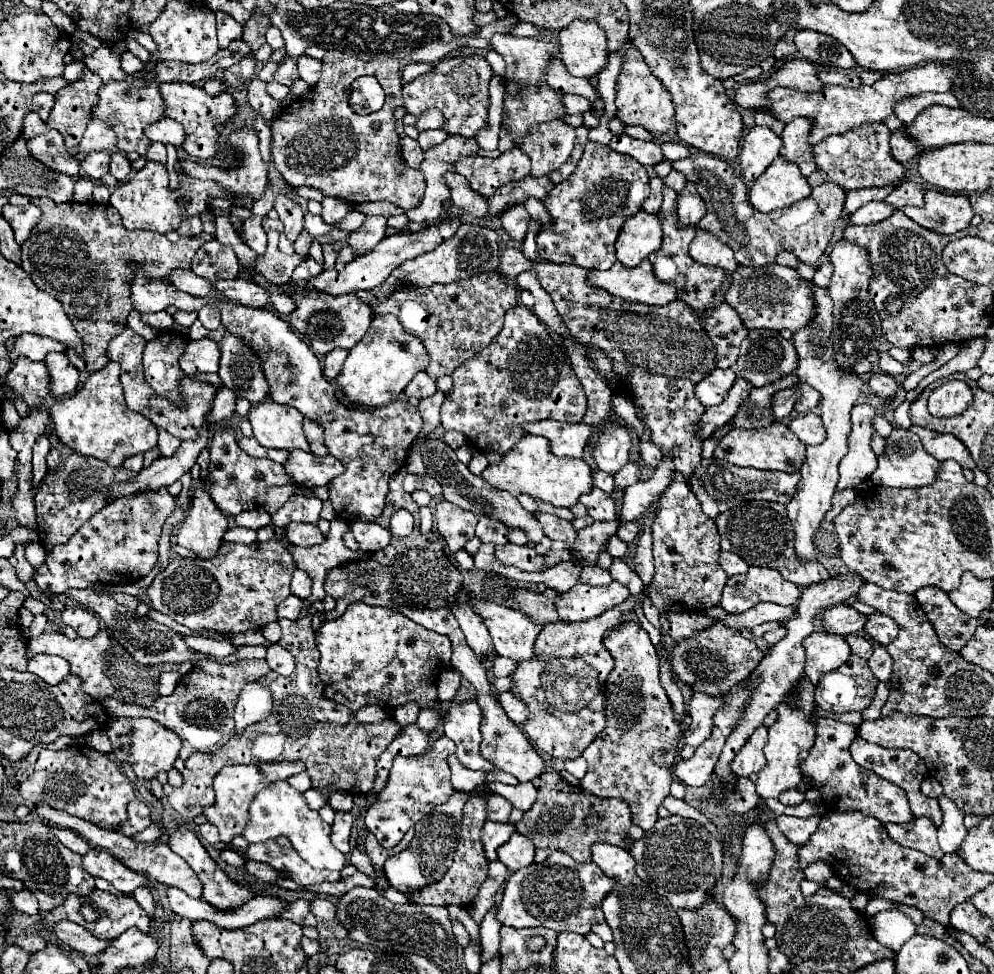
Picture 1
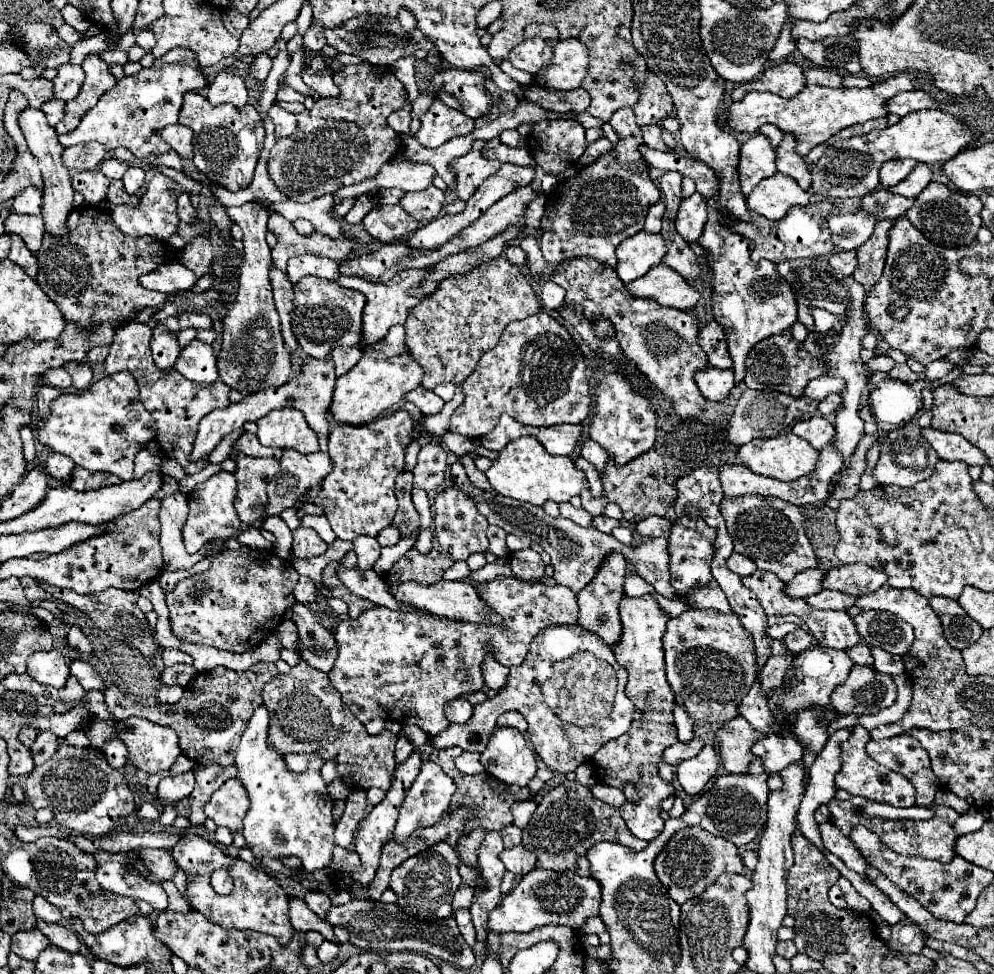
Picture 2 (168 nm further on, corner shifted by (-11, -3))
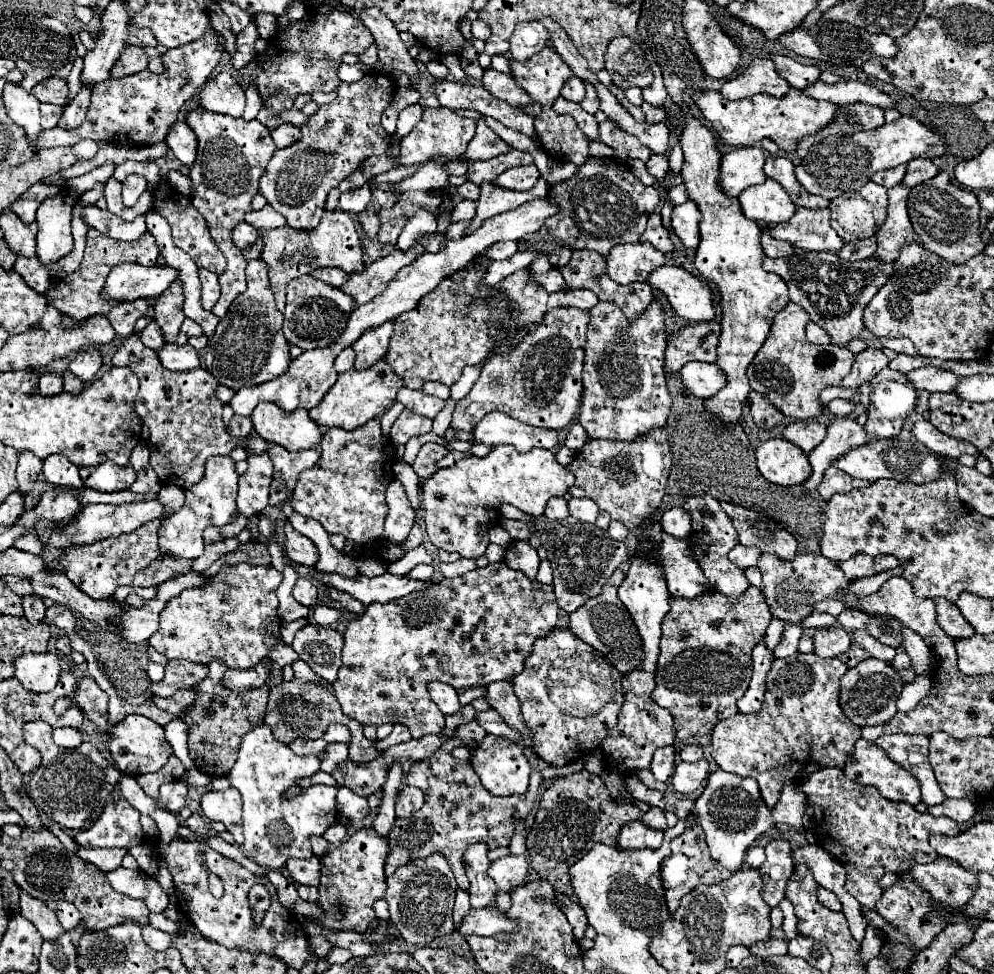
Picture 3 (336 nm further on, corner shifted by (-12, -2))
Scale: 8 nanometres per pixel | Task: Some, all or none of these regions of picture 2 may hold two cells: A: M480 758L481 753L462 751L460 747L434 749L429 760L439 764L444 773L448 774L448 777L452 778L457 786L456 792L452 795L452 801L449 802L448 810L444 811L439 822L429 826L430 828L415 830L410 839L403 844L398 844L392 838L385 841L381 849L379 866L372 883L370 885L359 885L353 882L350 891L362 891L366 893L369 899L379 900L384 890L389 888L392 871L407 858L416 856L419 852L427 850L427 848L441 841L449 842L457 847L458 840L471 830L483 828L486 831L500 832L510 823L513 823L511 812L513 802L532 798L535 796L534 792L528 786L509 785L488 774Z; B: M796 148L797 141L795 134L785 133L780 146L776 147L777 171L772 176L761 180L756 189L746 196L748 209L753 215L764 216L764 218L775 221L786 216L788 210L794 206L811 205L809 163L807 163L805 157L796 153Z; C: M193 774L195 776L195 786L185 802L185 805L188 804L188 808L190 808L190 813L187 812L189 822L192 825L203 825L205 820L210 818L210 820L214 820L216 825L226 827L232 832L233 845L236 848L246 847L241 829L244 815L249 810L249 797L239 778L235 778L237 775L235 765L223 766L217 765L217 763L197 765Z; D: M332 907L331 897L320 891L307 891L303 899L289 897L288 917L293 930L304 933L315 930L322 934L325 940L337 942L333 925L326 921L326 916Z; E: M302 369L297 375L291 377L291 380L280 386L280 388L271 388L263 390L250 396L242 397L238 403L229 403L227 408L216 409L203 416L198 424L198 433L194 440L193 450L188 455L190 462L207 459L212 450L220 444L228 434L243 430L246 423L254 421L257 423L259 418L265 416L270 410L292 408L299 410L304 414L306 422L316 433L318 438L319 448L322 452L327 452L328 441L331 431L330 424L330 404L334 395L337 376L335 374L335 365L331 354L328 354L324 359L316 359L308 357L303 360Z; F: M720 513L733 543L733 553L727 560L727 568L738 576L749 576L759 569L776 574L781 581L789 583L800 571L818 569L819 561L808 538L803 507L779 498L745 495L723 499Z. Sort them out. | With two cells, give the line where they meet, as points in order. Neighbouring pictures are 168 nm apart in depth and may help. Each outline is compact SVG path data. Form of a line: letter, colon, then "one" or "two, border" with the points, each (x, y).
A: two, border (463, 751), (454, 759), (454, 766), (458, 770), (469, 774), (485, 772)
B: two, border (777, 171), (779, 170), (787, 174), (809, 192)
C: two, border (234, 777), (230, 777), (204, 804), (203, 811), (207, 817)
D: two, border (303, 899), (313, 911), (325, 921)
E: one
F: two, border (733, 552), (736, 551), (749, 557), (758, 568)

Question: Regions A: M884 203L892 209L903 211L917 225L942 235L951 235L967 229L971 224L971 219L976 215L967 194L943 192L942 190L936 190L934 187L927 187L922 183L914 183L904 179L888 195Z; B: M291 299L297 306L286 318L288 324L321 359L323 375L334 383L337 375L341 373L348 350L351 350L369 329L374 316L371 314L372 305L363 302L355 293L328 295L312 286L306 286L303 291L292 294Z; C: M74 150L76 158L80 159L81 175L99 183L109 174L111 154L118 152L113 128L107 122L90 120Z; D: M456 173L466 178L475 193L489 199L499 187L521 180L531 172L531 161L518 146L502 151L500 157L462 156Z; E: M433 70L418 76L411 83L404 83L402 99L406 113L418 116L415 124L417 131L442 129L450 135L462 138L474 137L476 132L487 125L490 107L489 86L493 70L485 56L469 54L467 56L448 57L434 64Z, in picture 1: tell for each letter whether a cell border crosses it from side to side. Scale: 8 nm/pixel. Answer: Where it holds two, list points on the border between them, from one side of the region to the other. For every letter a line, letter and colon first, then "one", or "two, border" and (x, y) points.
A: two, border (927, 187), (924, 190), (923, 202), (920, 206), (906, 205), (900, 209)
B: two, border (347, 350), (342, 347), (336, 347), (330, 350), (322, 359)
C: two, border (110, 154), (104, 150), (93, 151), (80, 159)
D: one
E: two, border (419, 116), (426, 107), (438, 108), (444, 116), (442, 128)

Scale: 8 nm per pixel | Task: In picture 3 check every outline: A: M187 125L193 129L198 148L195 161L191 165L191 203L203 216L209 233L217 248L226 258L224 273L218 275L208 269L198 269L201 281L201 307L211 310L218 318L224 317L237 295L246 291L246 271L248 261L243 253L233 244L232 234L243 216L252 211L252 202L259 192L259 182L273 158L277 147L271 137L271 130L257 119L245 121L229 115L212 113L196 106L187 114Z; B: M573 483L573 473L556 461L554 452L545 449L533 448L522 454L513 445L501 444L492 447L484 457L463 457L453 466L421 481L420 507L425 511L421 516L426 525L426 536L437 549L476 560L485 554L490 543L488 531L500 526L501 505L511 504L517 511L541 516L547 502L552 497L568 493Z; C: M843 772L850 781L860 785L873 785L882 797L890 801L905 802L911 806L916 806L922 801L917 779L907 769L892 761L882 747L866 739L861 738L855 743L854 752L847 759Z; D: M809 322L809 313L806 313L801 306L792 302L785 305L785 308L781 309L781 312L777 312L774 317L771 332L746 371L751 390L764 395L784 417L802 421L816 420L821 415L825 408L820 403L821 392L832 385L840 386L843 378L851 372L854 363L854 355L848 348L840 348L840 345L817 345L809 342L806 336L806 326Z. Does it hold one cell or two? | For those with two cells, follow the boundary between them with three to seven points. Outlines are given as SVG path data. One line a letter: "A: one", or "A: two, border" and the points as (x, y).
A: two, border (218, 276), (219, 296), (209, 309)
B: one
C: one
D: one

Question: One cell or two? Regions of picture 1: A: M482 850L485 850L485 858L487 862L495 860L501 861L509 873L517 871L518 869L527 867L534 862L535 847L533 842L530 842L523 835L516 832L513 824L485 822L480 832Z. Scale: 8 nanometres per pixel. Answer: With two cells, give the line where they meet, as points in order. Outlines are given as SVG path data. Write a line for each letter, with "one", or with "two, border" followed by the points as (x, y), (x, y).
A: two, border (516, 832), (496, 850), (498, 859)

